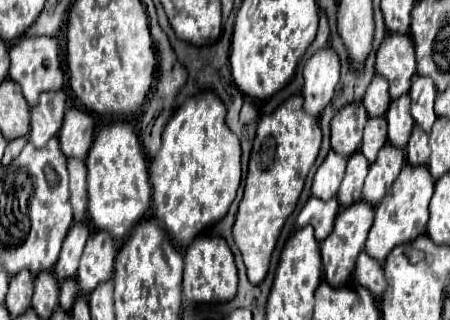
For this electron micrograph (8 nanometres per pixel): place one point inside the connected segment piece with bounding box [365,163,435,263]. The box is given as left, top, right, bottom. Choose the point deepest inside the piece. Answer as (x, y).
(402, 215)

